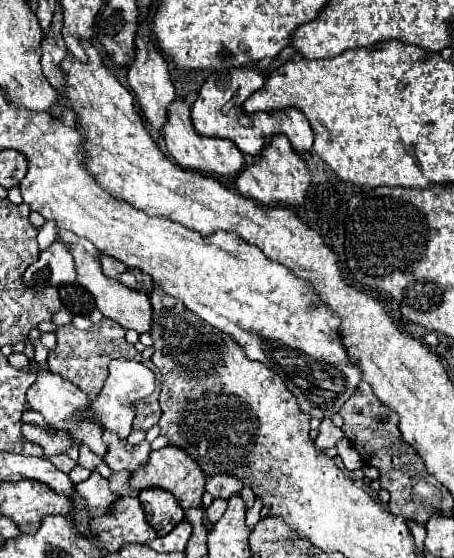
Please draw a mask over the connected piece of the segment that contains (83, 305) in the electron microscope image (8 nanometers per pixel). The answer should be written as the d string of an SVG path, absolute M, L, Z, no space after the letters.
M78 283L72 285L60 285L60 299L62 303L74 313L74 315L90 315L90 311L96 307L92 301L92 295Z

